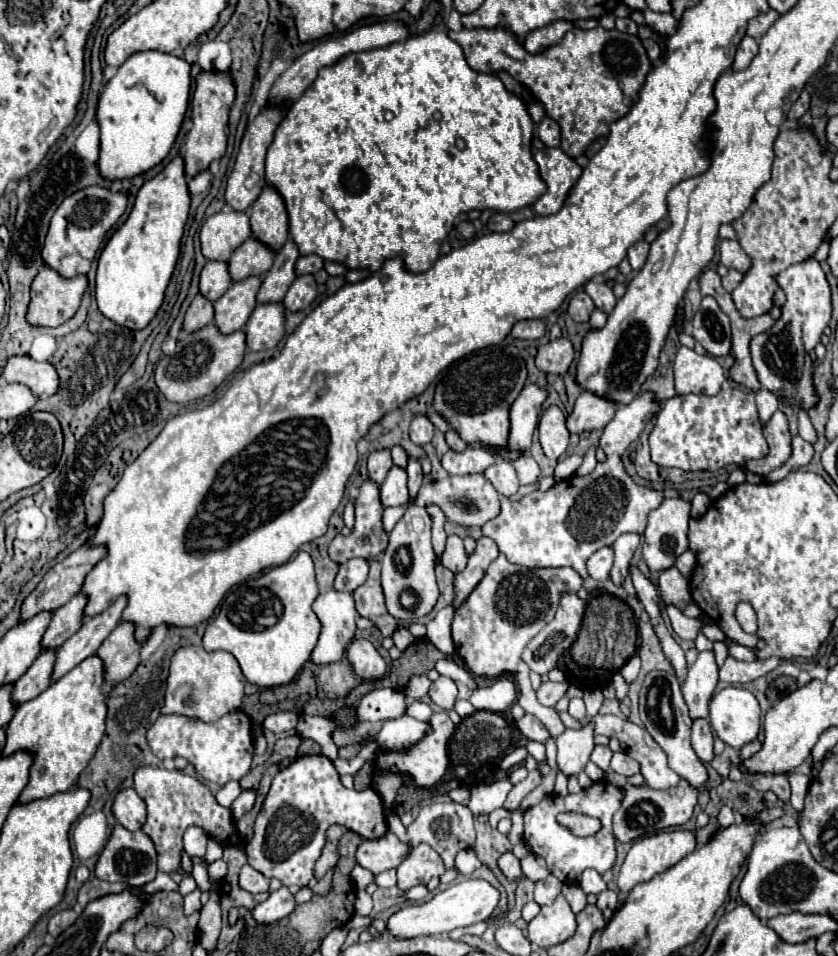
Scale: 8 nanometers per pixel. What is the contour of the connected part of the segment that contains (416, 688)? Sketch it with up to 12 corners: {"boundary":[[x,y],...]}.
{"boundary":[[416,675],[404,689],[406,697],[422,699],[430,679]]}

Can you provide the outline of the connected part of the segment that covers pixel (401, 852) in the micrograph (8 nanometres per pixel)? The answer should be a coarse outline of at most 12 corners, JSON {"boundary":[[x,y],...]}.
{"boundary":[[390,829],[380,839],[364,841],[358,863],[374,875],[396,869],[410,847]]}

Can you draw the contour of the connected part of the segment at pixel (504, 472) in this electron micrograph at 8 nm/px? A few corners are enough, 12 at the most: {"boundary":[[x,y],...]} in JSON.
{"boundary":[[498,459],[484,477],[500,495],[520,487],[512,463]]}

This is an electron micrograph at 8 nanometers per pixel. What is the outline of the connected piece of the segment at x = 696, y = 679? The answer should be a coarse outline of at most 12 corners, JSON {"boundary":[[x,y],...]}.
{"boundary":[[702,651],[682,685],[690,717],[708,717],[718,683],[714,651]]}

